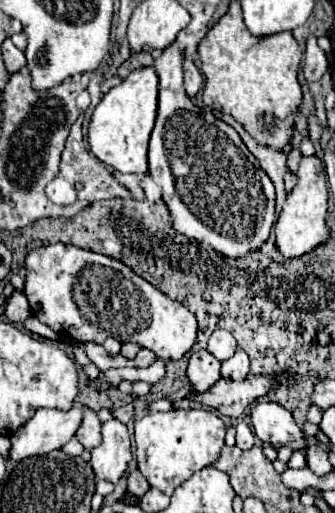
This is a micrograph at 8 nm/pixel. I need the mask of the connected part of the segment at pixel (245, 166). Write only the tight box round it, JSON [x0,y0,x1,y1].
[149,44,275,258]

